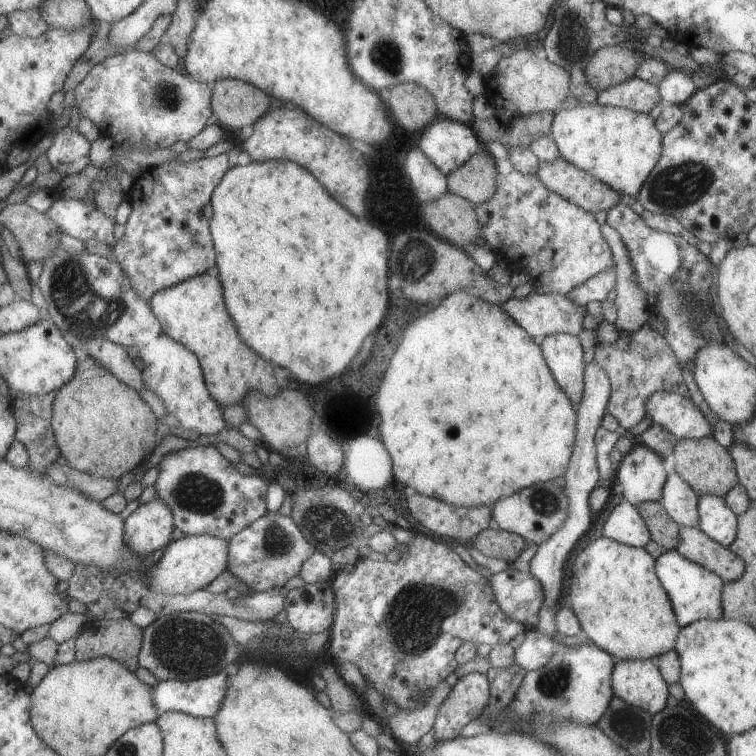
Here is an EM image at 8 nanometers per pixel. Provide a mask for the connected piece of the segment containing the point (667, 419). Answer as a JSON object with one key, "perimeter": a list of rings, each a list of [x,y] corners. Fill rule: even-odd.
{"perimeter":[[[656,391],[646,399],[648,418],[680,439],[712,436],[713,426],[690,397],[671,392]]]}

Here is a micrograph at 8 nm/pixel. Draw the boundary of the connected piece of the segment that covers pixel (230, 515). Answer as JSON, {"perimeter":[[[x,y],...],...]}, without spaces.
{"perimeter":[[[208,440],[192,441],[191,447],[162,457],[160,473],[153,486],[156,498],[172,511],[174,528],[186,536],[210,535],[228,541],[267,513],[268,483],[258,474],[245,476],[235,465]]]}

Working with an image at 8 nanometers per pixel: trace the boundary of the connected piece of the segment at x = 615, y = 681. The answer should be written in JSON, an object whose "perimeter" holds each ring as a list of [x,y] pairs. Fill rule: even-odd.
{"perimeter":[[[650,659],[618,661],[611,674],[611,683],[618,698],[650,714],[664,710],[670,698],[669,684]]]}

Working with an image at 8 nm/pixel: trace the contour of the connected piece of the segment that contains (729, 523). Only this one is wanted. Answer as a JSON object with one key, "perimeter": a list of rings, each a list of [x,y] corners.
{"perimeter":[[[704,495],[699,497],[697,504],[699,510],[699,527],[711,539],[729,547],[737,533],[737,514],[728,506],[722,497],[716,495]]]}

